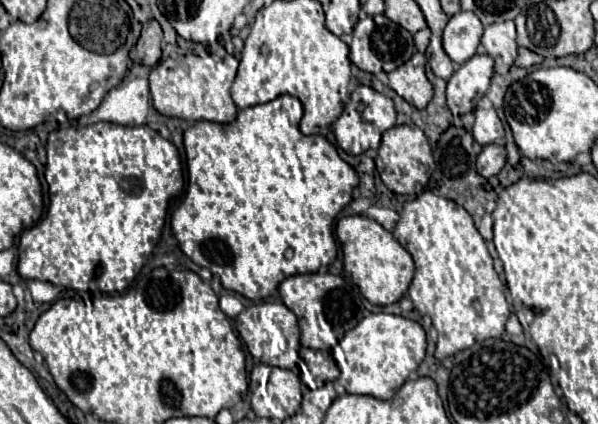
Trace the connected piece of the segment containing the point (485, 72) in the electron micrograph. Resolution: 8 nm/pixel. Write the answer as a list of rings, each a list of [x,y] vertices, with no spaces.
[[[476,54],[464,62],[448,80],[448,108],[452,114],[472,112],[476,102],[486,94],[494,74],[494,60],[488,54]]]

